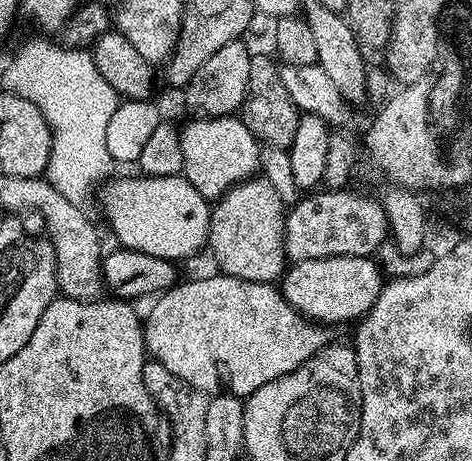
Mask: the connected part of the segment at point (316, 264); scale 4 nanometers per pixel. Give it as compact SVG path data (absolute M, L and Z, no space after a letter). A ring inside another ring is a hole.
M327 256L292 263L279 282L281 294L304 317L318 324L356 323L375 304L383 285L383 270L372 257Z

